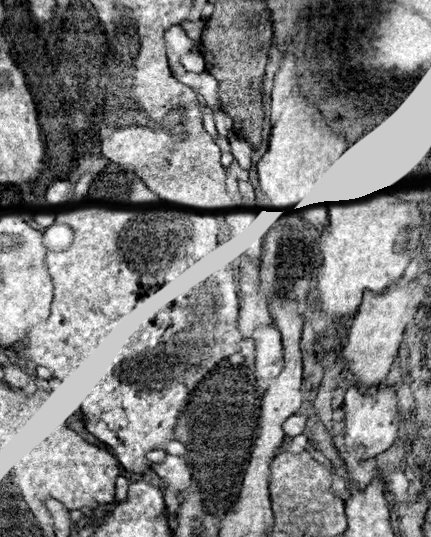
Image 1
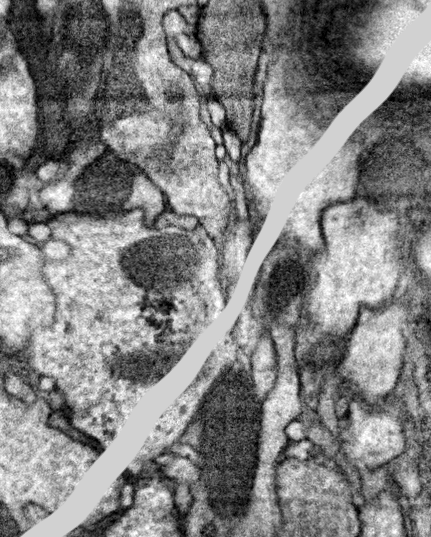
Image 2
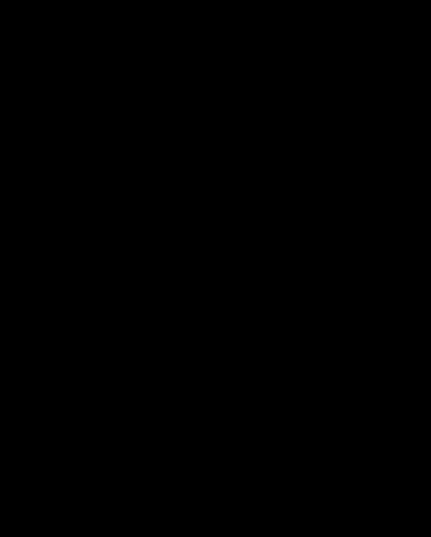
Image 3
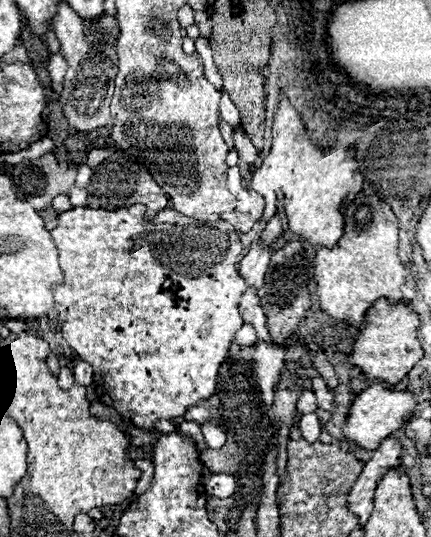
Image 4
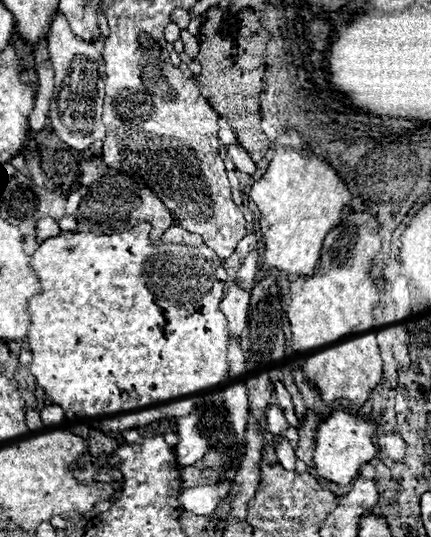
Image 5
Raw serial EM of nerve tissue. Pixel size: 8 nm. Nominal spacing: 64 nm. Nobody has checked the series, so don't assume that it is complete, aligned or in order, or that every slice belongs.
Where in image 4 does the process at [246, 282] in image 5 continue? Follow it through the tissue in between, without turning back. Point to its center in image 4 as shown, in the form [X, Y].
[272, 233]

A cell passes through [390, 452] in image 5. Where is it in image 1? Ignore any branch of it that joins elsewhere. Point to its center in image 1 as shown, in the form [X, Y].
[398, 485]

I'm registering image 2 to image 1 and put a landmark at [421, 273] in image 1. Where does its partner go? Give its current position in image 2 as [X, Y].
[416, 284]

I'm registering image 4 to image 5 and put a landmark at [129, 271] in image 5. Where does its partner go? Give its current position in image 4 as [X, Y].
[125, 250]

